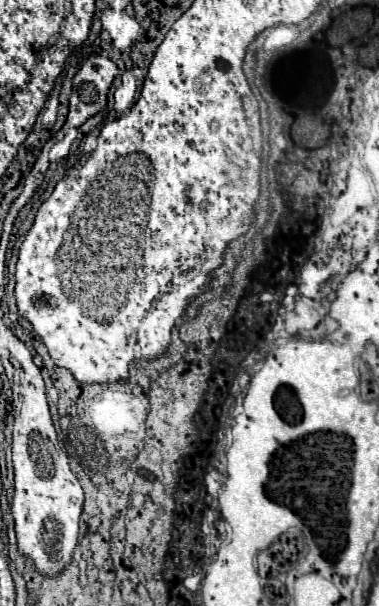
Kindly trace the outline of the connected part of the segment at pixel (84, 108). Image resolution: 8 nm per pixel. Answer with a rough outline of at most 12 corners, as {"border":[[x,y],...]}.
{"border":[[90,55],[72,79],[66,125],[80,127],[106,105],[114,61]]}

